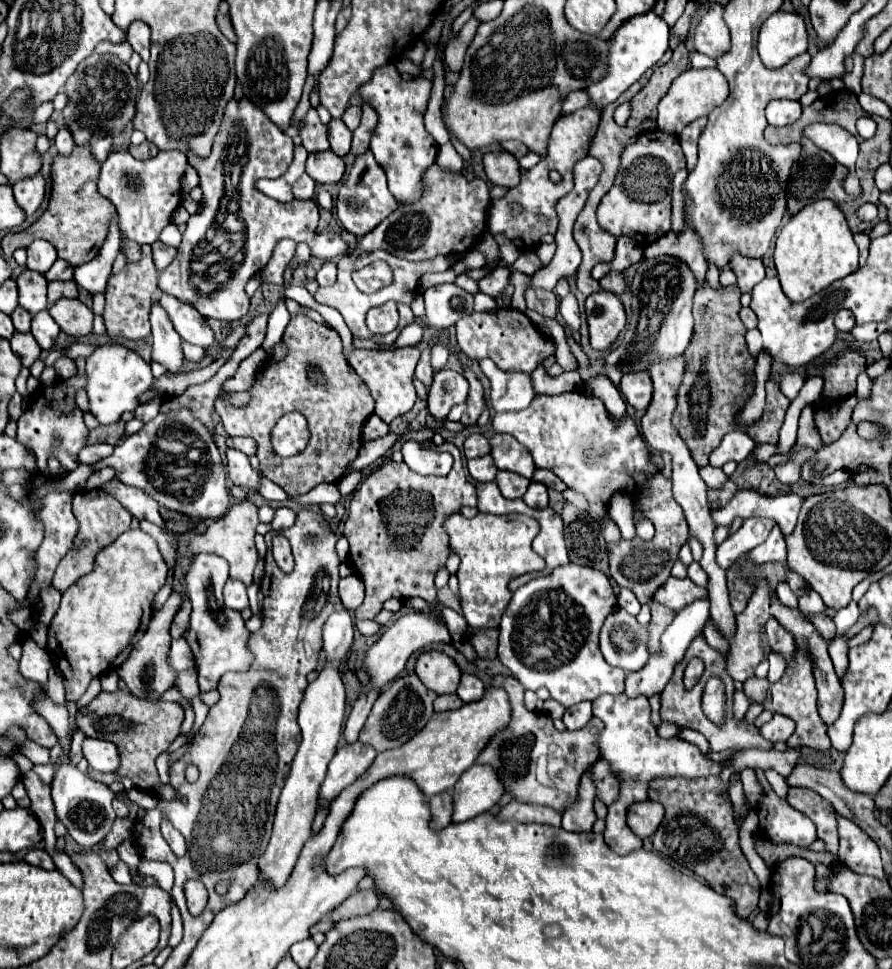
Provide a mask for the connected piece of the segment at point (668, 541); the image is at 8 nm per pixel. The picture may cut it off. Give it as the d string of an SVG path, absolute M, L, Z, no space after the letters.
M661 473L649 481L649 491L647 495L643 495L643 499L639 499L639 505L643 507L645 517L655 525L655 539L645 543L643 539L635 537L633 541L621 539L615 547L609 545L609 571L619 587L631 589L637 595L639 603L645 605L651 601L655 589L661 587L671 575L671 567L677 561L677 553L687 541L689 531L683 509L671 495L671 481L665 479Z

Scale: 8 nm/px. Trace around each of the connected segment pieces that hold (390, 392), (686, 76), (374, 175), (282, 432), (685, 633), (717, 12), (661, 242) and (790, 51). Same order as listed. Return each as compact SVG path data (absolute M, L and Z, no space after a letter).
M403 347L395 351L371 351L371 349L353 349L347 359L355 373L363 379L363 383L369 387L375 401L374 413L379 415L385 423L391 423L395 417L405 415L411 411L413 403L417 401L415 385L413 385L413 373L419 363L419 349L415 347Z
M715 67L707 69L687 69L683 71L667 91L667 95L659 101L659 117L657 117L657 127L661 131L679 135L683 127L687 127L691 121L699 117L707 117L715 107L719 107L729 95L727 79L723 73L719 73Z
M371 151L359 155L359 159L355 159L351 171L343 179L343 185L341 185L339 197L337 197L337 205L335 205L335 213L337 213L339 221L343 223L343 227L353 235L363 237L373 227L377 227L383 219L387 219L397 207L399 207L399 203L387 189L387 177L385 177L383 169L379 167L379 163L375 161L375 157L371 155Z
M291 411L291 413L283 415L271 431L273 451L279 457L297 455L307 445L307 439L309 439L307 419L299 411Z
M697 599L693 603L689 603L687 607L683 607L681 611L677 611L673 623L667 627L667 631L661 635L661 649L657 653L653 653L649 657L649 661L635 673L629 673L625 679L625 693L635 697L635 695L647 695L651 697L657 691L663 691L667 681L671 679L677 663L685 657L687 647L691 645L691 641L699 635L703 635L703 629L709 621L709 599Z
M711 3L703 9L693 27L693 41L695 51L707 57L717 57L729 49L729 29L723 21L721 3Z
M687 225L677 235L667 233L661 239L657 239L653 245L649 245L645 249L645 257L647 255L673 255L675 259L679 259L679 261L689 265L689 269L693 271L699 287L705 283L707 263L703 259L699 239L695 239L695 231L691 231L691 227L687 227Z
M777 11L759 29L757 49L761 61L769 69L787 65L793 57L807 51L805 21L797 13Z

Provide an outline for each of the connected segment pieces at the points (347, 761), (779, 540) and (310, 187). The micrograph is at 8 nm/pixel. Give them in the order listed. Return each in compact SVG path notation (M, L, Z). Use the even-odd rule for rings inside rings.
M359 741L353 745L341 747L329 763L327 777L319 791L319 807L323 803L331 803L345 787L355 783L363 775L363 771L371 767L375 757L377 757L377 751Z
M777 523L771 529L767 541L749 553L749 559L755 563L769 563L769 561L779 561L781 565L787 563L787 543Z
M307 173L301 175L293 185L293 193L295 193L297 199L313 199L315 197L315 189L317 189L317 183Z

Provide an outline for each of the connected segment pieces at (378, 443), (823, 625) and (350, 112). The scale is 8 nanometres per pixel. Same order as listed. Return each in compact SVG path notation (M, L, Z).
M389 433L381 439L375 439L375 441L365 441L359 449L359 455L355 457L353 463L349 463L349 467L345 469L345 473L351 473L351 471L363 471L365 467L369 467L373 461L377 461L379 457L387 455L391 451L391 447L395 445L397 441L397 435L395 433Z
M817 613L817 617L813 617L813 625L825 641L831 641L831 637L835 637L835 623L825 617L825 613Z
M347 107L347 111L345 111L345 115L341 117L343 119L343 123L353 131L353 129L357 129L357 125L359 125L359 121L361 121L361 107Z

